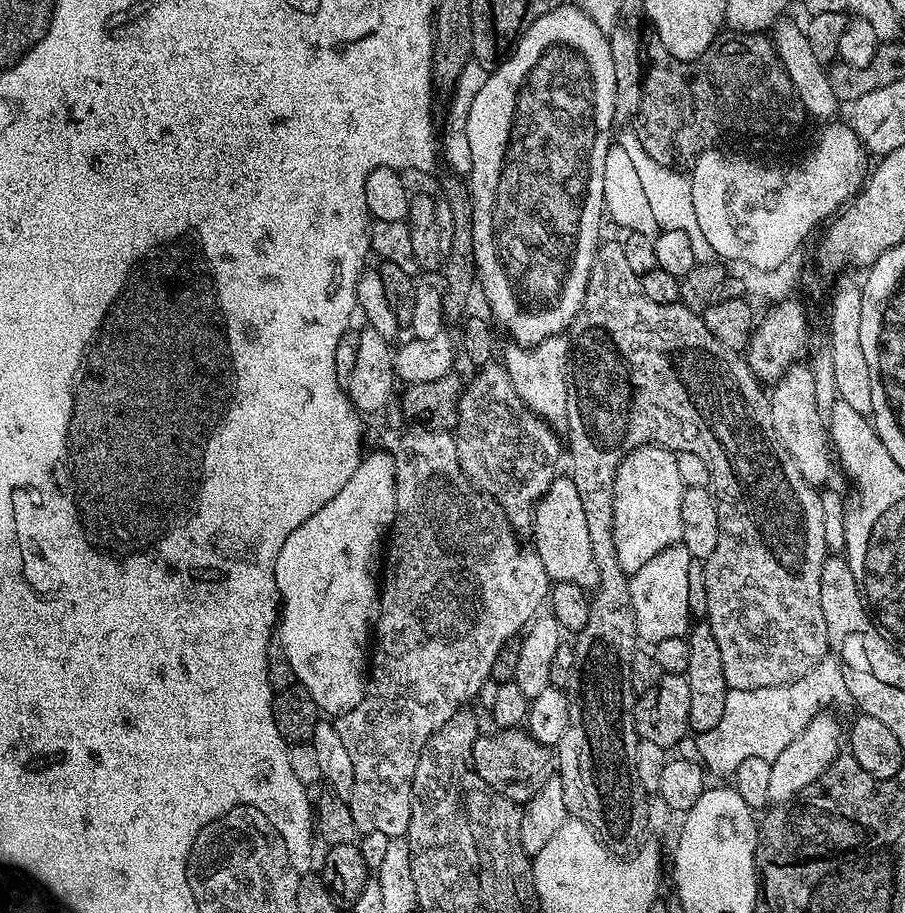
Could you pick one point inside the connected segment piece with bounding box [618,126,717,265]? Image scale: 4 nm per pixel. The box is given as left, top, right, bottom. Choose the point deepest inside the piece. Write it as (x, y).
(670, 195)

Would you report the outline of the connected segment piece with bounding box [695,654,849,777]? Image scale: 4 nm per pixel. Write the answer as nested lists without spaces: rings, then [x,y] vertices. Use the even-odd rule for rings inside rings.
[[[835,655],[824,657],[810,674],[802,674],[786,686],[774,686],[762,690],[729,690],[726,706],[718,726],[699,733],[696,739],[696,752],[701,764],[709,773],[731,777],[738,765],[746,758],[766,758],[773,760],[794,738],[808,726],[815,716],[821,715],[831,704],[840,704],[849,699],[848,687],[844,681],[844,666]]]

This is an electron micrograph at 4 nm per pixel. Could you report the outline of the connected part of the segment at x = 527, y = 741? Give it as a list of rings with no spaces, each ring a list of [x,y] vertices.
[[[520,728],[492,730],[489,736],[477,735],[472,747],[472,769],[479,774],[482,782],[486,782],[486,786],[490,786],[506,799],[513,800],[515,804],[523,806],[530,798],[534,798],[538,786],[542,786],[542,782],[546,782],[554,775],[554,756],[549,745],[540,744],[533,736],[528,735],[527,731]]]

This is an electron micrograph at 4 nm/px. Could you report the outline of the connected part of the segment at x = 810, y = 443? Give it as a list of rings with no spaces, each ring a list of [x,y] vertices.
[[[807,363],[789,364],[782,379],[771,389],[770,414],[774,418],[774,430],[782,446],[786,446],[786,454],[798,466],[798,474],[806,478],[813,486],[821,486],[832,476],[834,453],[828,438],[825,417],[818,410],[818,401],[814,399],[814,374]]]

